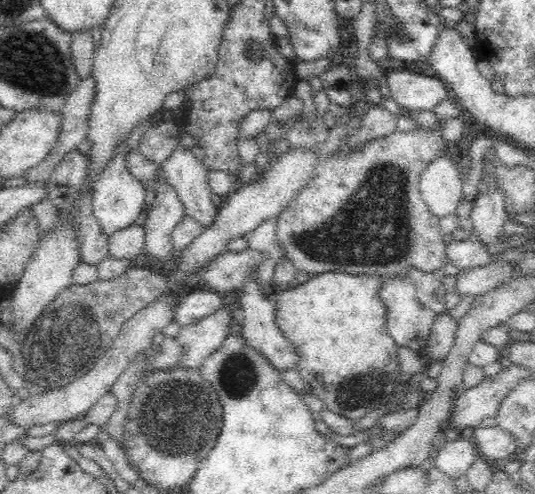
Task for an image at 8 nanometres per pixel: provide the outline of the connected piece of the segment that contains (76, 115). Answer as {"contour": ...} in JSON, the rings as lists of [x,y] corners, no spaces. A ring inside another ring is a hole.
{"contour":[[[89,75],[83,78],[75,91],[67,97],[67,103],[61,113],[59,137],[50,154],[34,170],[26,173],[22,183],[29,185],[47,182],[65,156],[77,149],[77,145],[81,145],[83,139],[88,137],[89,117],[95,96],[96,81],[92,75]]]}

